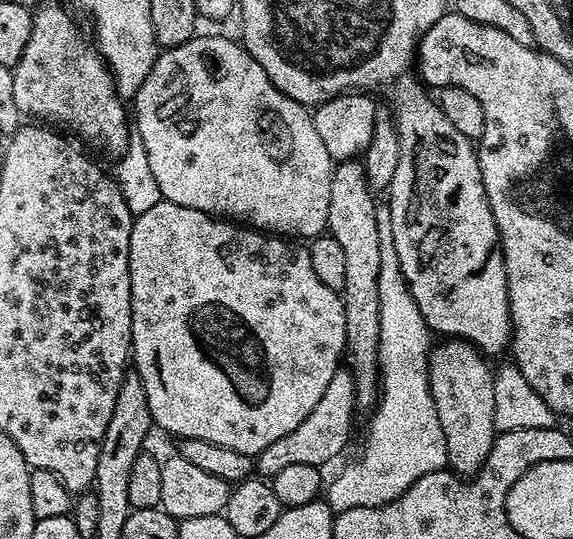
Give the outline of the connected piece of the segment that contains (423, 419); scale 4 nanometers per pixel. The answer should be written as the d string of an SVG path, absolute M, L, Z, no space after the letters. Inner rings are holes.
M385 244L381 248L381 276L379 277L379 311L381 312L381 324L379 325L379 381L381 389L377 394L377 405L374 407L375 415L371 418L371 423L367 426L367 439L363 442L363 451L359 454L359 459L352 466L347 466L343 470L343 474L339 474L335 478L335 482L328 481L325 486L325 501L332 511L348 510L349 508L357 508L358 506L384 506L393 500L397 500L405 491L407 491L413 483L421 480L421 476L425 476L434 470L441 470L447 466L447 449L445 448L445 432L441 432L441 420L437 420L437 408L433 404L433 396L431 389L427 383L427 359L431 356L433 349L433 332L425 324L425 320L421 316L421 312L417 308L417 300L413 300L413 292L409 292L409 284L405 280L405 272L401 272L401 260L397 260L397 248L390 244Z

